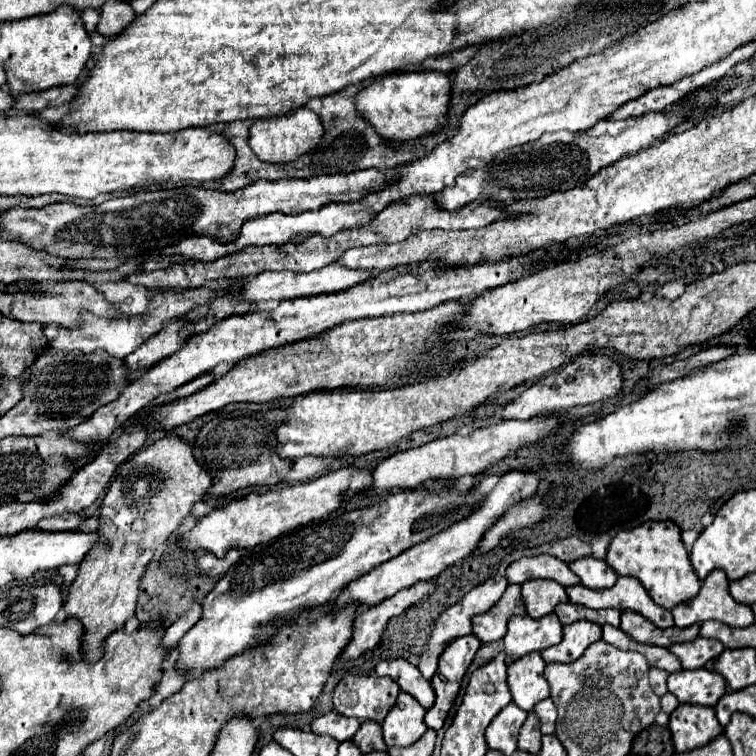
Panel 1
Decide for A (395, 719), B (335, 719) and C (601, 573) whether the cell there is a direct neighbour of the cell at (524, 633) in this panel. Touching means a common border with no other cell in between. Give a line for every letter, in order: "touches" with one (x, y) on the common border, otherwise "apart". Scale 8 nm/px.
A: apart
B: apart
C: apart

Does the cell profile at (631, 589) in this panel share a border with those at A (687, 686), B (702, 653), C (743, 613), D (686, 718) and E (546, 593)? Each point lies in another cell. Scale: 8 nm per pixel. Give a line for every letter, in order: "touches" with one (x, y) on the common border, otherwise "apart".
A: apart
B: apart
C: touches (673, 618)
D: apart
E: touches (566, 594)

